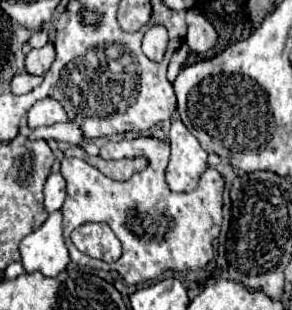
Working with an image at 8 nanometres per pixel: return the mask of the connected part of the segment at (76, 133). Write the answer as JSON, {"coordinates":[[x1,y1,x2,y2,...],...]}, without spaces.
{"coordinates":[[58,123,52,127,42,127,42,129,30,129,30,127,20,127,20,133,30,137,30,139,56,139,56,141,68,141,74,145,82,145,88,155,94,155,94,143,84,143,82,131,78,125,68,123]]}

